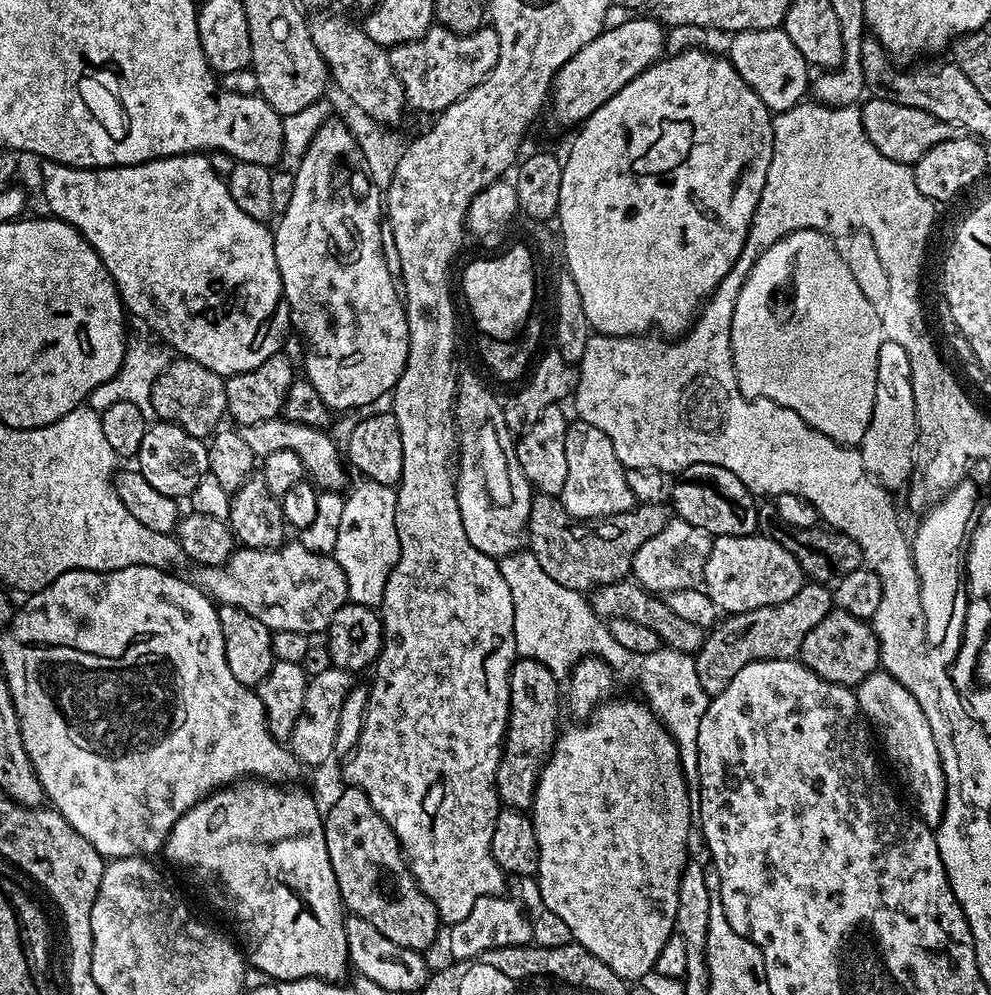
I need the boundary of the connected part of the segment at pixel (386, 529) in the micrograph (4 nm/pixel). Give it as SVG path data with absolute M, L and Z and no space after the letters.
M361 479L359 483L352 493L344 496L334 555L346 574L349 601L379 609L386 590L386 578L390 578L390 570L394 570L400 553L394 522L396 490L391 484L373 480Z

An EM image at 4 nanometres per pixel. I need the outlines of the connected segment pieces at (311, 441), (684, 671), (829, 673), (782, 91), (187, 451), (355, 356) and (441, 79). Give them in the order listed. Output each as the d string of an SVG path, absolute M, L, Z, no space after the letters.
M278 415L274 418L266 418L266 422L241 424L238 431L242 434L242 439L250 445L250 450L254 450L257 458L274 454L274 450L294 450L294 454L302 458L302 466L307 479L317 489L339 493L343 489L343 484L348 480L349 469L346 467L345 457L341 449L340 452L336 449L337 441L329 433L328 437L324 428L311 428L293 420L285 420L283 415Z
M531 550L511 552L509 556L499 557L498 563L502 578L506 578L506 586L510 586L510 598L514 602L514 642L517 657L542 662L542 666L546 666L550 674L564 678L581 659L596 656L608 664L621 681L633 680L644 691L643 699L648 707L659 717L670 738L674 738L680 764L684 767L684 779L689 782L695 781L698 770L698 726L702 726L702 714L706 714L710 699L706 690L702 690L702 682L698 682L695 655L667 646L654 650L654 654L634 654L634 650L625 650L616 641L614 634L610 634L602 617L594 614L589 597L554 582L554 578L550 578L550 574L546 574L546 570L538 566L538 558L534 558Z
M833 607L832 612L826 614L826 618L810 630L810 634L806 634L806 642L802 642L798 659L818 674L818 678L855 689L870 673L880 668L880 647L869 621L859 620L854 618L854 614L846 614L846 610Z
M783 27L770 30L746 30L737 32L731 37L728 44L726 58L738 70L738 74L762 98L769 112L785 112L801 103L810 88L810 66L798 54L798 46L790 42Z
M169 420L149 423L146 435L142 438L142 446L134 458L138 470L158 490L158 494L166 494L173 498L191 497L194 486L202 482L208 472L208 446L199 436L186 434L182 426L172 424Z
M329 118L325 121L323 125L317 130L317 133L314 134L313 141L310 142L308 149L306 150L303 157L298 160L298 166L300 169L295 169L294 175L296 181L294 182L294 195L290 197L290 206L286 206L286 210L279 217L280 225L275 225L274 228L274 258L278 262L278 270L280 271L280 277L284 283L284 300L288 303L288 311L290 313L290 324L293 329L296 328L301 332L302 335L308 339L308 344L317 352L320 356L308 356L304 360L304 372L303 375L309 380L309 382L314 386L314 390L318 390L318 394L322 398L322 402L327 406L329 410L335 410L337 408L337 413L344 414L349 410L356 410L352 408L364 408L367 404L372 404L375 400L380 400L389 395L392 389L396 387L398 378L402 374L402 370L406 366L406 358L408 357L408 316L404 313L404 305L402 303L401 293L398 291L397 281L392 276L391 272L386 268L386 262L383 260L382 252L382 238L379 236L380 225L382 223L382 196L379 191L377 191L375 185L372 184L371 178L368 176L368 171L364 167L364 160L362 150L359 149L358 142L355 141L355 138L351 136L350 130L347 126L336 118Z
M433 26L422 38L388 49L388 57L390 66L394 66L394 74L398 74L398 82L402 82L407 107L439 114L470 94L470 90L494 70L500 57L500 39L490 26L482 26L477 32L465 36L449 28Z

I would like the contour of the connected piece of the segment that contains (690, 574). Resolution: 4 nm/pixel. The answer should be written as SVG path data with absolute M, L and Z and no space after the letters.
M679 518L669 519L668 524L662 526L654 538L649 538L638 549L638 554L634 554L631 579L653 594L697 587L703 581L713 539L712 533L702 530L702 526L690 526L690 522Z

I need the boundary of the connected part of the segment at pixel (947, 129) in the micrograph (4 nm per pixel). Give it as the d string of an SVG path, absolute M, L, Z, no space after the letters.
M869 97L865 105L860 108L863 129L867 137L873 142L874 148L892 162L908 167L914 166L926 154L927 150L942 141L950 140L955 136L956 130L951 124L936 118L924 110L915 110L914 107L899 106L885 99Z

